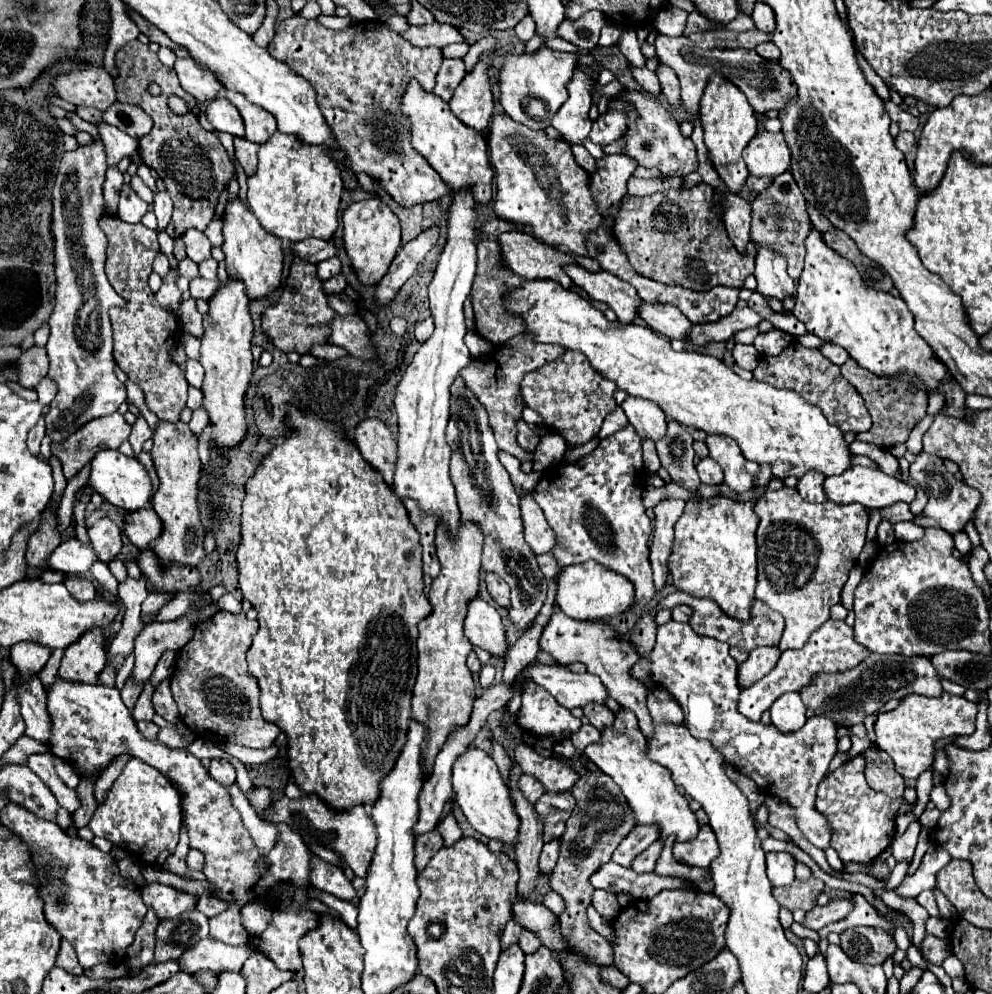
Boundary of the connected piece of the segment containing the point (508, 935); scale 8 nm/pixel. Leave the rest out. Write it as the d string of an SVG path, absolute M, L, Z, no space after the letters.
M510 920L510 922L506 924L502 936L500 936L500 946L502 946L502 950L510 948L510 944L518 944L518 936L520 936L522 932L524 932L522 924L518 924L516 920Z

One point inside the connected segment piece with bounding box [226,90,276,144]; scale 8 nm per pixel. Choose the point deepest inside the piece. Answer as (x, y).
(260, 125)

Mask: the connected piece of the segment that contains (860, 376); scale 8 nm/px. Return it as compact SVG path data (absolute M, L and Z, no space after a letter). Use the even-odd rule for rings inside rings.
M850 358L840 366L840 370L842 370L842 376L862 394L866 408L872 416L872 428L868 432L856 434L856 440L868 442L868 444L882 448L882 450L888 450L894 444L906 442L912 428L926 416L926 410L928 410L926 388L918 388L918 380L912 380L906 374L888 376L888 378L886 376L874 376L872 372L858 368L858 364L854 364L854 360L850 360Z

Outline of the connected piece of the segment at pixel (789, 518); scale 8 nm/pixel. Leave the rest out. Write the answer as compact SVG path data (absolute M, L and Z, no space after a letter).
M782 486L758 498L754 512L760 518L756 598L786 620L778 648L802 648L830 618L830 606L840 602L842 584L866 544L868 510L862 504L810 504L800 498L796 488Z

